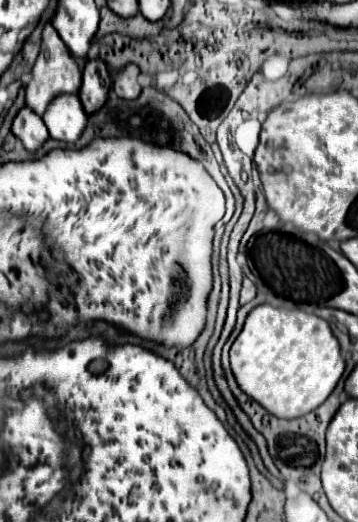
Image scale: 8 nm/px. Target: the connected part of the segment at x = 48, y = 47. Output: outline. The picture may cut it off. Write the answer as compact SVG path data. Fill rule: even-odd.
M52 25L44 27L42 33L42 49L40 55L32 67L32 81L26 85L26 105L36 113L36 115L44 115L48 105L60 97L60 95L78 95L80 87L82 87L82 69L80 65L72 59L70 51L66 49L64 41L58 37L56 29Z

